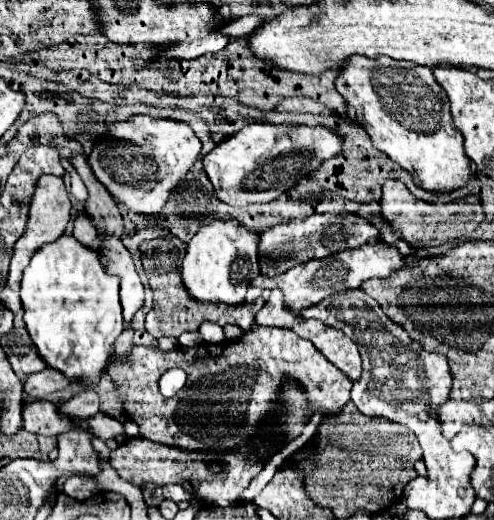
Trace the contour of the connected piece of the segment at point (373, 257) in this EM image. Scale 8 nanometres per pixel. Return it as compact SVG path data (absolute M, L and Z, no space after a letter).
M378 242L378 244L364 244L364 246L358 246L358 248L352 248L352 250L336 252L332 256L324 258L324 260L312 260L312 262L306 262L306 264L296 264L294 268L290 268L284 274L278 274L274 278L260 280L260 282L256 280L254 286L280 288L284 292L284 306L294 316L300 316L300 312L304 308L316 306L320 300L324 300L332 292L358 288L364 280L370 280L370 278L386 278L394 270L400 270L402 266L404 266L404 256L396 248Z

